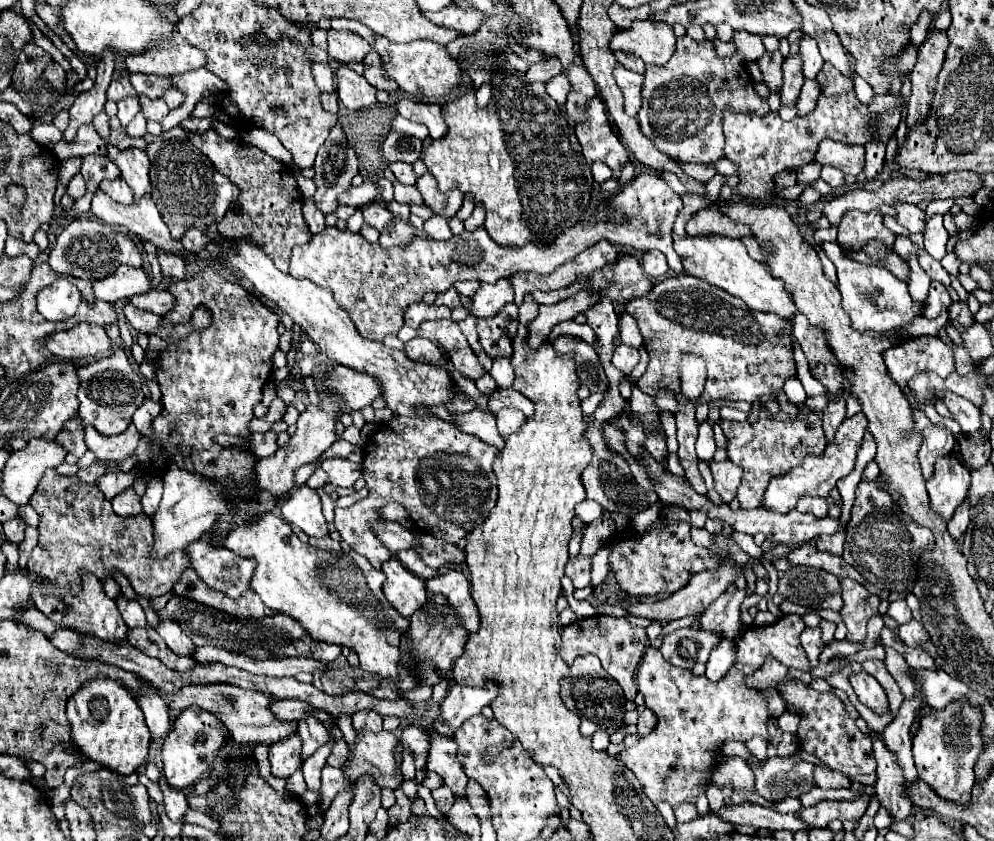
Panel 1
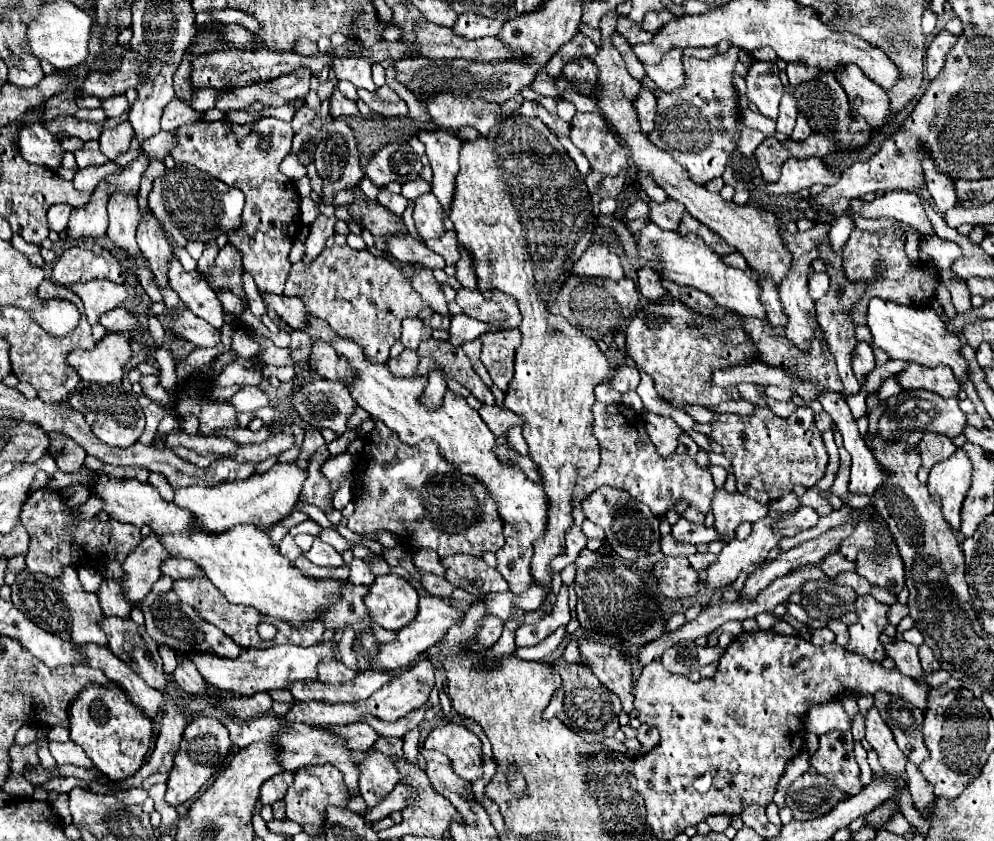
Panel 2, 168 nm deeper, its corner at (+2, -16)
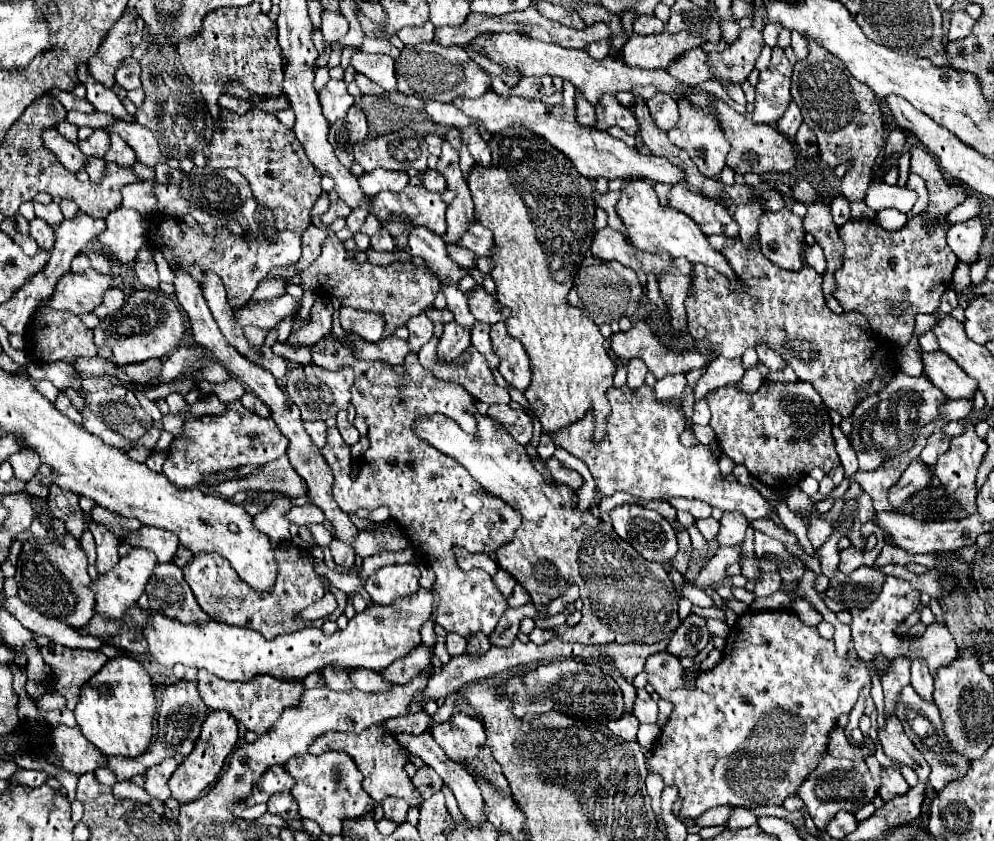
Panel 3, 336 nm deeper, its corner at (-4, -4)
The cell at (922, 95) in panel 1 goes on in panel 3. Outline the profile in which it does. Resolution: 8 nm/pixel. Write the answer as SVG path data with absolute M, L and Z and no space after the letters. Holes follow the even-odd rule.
M958 10L952 14L952 20L950 20L950 28L948 28L948 40L960 40L964 36L970 34L972 26L974 26L974 18L970 18L966 14L966 10Z

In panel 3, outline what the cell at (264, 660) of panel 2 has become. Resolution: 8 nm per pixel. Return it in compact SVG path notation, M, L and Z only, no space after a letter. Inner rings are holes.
M420 588L414 596L398 600L398 604L380 606L370 604L364 612L358 612L346 630L338 630L332 636L324 636L320 628L304 628L292 634L276 636L274 640L264 640L258 632L250 628L238 628L218 622L202 624L182 624L180 620L170 620L162 612L150 612L150 620L144 626L144 638L152 658L172 668L174 664L184 664L188 668L206 668L210 674L222 680L244 682L254 674L268 672L276 678L302 680L312 674L316 668L328 664L348 666L348 668L368 668L382 672L394 660L406 656L420 644L420 626L430 620L434 608L434 596Z

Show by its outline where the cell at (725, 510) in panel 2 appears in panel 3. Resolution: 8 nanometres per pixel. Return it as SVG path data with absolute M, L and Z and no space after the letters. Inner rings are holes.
M724 512L720 520L720 532L716 536L720 546L738 546L746 534L746 518L742 512Z

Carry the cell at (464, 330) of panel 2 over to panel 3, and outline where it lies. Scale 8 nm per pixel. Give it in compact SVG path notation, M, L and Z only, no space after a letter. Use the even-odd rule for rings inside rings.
M448 322L448 324L444 324L444 334L442 334L442 338L438 342L438 348L436 348L438 360L452 362L468 346L470 346L470 332L468 332L468 328L460 328L456 322Z

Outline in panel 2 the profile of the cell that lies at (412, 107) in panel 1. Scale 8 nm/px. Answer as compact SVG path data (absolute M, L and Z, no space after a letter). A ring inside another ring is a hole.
M418 130L418 140L426 146L426 156L434 172L432 194L438 198L444 210L448 210L454 192L454 176L458 172L460 138L448 130Z

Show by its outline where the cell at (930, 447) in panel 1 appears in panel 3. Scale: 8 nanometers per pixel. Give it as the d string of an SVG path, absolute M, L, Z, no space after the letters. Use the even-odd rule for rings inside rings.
M936 430L936 432L928 438L928 444L926 444L926 448L922 450L920 458L924 460L924 464L934 466L934 464L936 464L936 458L938 458L940 454L944 454L944 452L948 450L948 446L950 446L950 436L946 436L942 430Z

